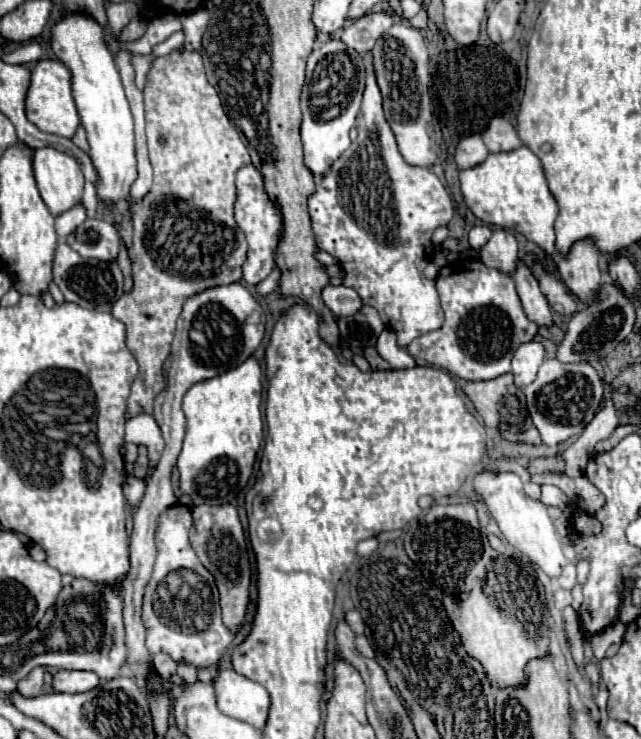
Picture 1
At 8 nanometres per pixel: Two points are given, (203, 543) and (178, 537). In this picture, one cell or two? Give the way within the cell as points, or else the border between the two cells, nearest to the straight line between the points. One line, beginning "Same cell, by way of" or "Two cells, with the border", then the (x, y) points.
Two cells, with the border (191, 507), (193, 528), (189, 532), (189, 540), (194, 551), (196, 551), (196, 555), (198, 555), (200, 563), (212, 573), (216, 580), (223, 621)

